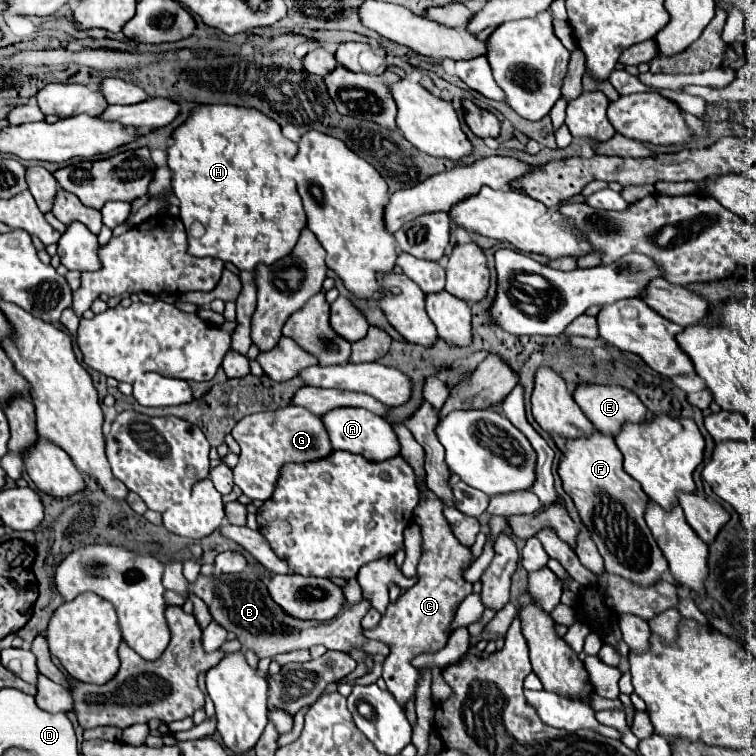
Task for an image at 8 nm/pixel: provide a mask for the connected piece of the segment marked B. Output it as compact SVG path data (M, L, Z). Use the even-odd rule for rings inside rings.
M250 569L238 573L238 575L224 575L224 577L204 577L200 575L194 585L190 585L190 591L196 593L210 609L212 617L224 625L228 631L236 635L236 639L246 647L252 649L260 659L262 657L274 657L278 653L288 653L294 649L310 649L312 645L324 645L328 649L338 651L352 651L356 647L364 649L368 655L388 655L388 645L380 641L372 641L364 637L362 631L362 617L370 609L370 603L364 599L358 605L344 605L344 609L330 621L304 621L288 615L276 601L270 597L266 583L258 579L256 573Z

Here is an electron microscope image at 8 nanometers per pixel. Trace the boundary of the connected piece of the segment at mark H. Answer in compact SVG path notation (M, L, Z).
M196 105L196 107L192 107L188 119L178 129L174 129L172 141L174 143L168 147L168 169L172 171L172 191L180 201L180 219L182 219L186 229L190 229L190 225L194 221L200 221L206 227L206 233L200 239L194 239L194 237L188 235L188 245L190 245L188 253L190 255L194 255L194 257L216 257L216 259L234 263L242 271L254 271L254 267L258 263L274 263L276 259L290 253L290 249L296 245L296 241L300 237L302 227L306 227L306 213L302 209L302 197L296 191L296 183L286 183L280 177L278 169L276 169L276 155L282 155L282 153L284 155L294 155L296 153L296 143L282 135L280 125L272 117L266 117L258 109L238 107L238 105Z

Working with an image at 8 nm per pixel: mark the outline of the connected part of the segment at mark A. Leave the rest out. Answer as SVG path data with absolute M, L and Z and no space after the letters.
M336 407L336 409L330 409L328 413L322 415L322 423L328 431L328 437L330 437L330 443L334 449L360 453L370 461L384 461L386 457L394 457L396 453L400 453L400 443L396 441L396 435L392 433L390 423L384 417L374 415L366 409Z

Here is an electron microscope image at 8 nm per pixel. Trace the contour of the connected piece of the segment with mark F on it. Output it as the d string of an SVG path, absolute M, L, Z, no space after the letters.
M596 433L596 437L568 441L564 459L558 465L558 475L564 491L572 497L582 523L590 531L592 541L604 559L604 569L640 587L656 585L662 579L662 573L668 571L668 561L644 521L650 499L640 489L636 479L624 473L622 457L614 445L614 439Z

